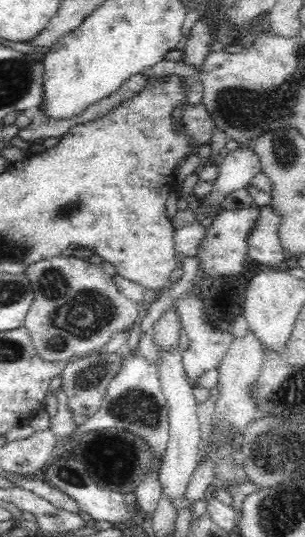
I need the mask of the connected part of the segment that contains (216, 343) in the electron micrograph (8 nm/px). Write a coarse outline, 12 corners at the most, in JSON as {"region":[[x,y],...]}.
{"region":[[202,299],[174,301],[189,346],[180,354],[192,385],[215,371],[234,343],[214,331],[202,313]]}

